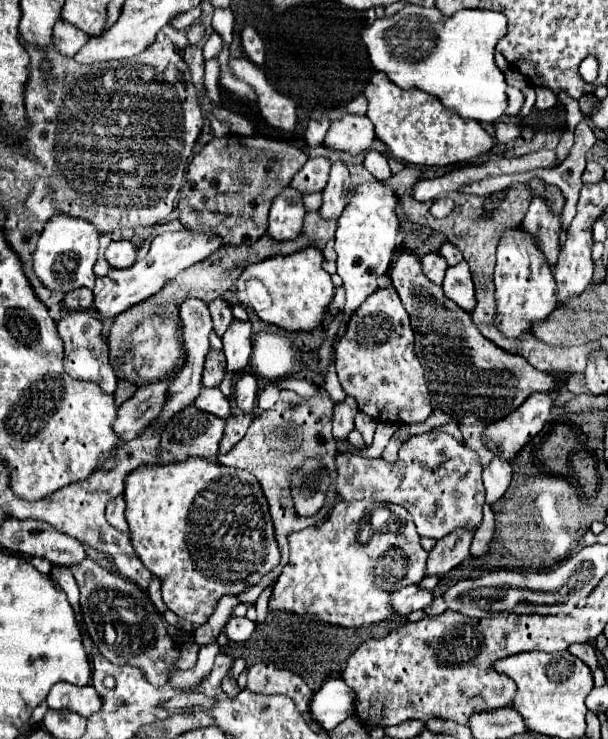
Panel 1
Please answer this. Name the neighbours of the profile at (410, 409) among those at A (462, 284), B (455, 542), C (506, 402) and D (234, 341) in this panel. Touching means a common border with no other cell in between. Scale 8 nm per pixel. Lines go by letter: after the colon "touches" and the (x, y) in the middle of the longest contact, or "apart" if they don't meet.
A: apart
B: apart
C: touches (416, 358)
D: apart

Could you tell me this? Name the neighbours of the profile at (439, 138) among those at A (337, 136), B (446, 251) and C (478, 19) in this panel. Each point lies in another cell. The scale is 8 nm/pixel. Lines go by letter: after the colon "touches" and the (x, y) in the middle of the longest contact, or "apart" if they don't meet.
A: touches (372, 124)
B: apart
C: touches (432, 96)

